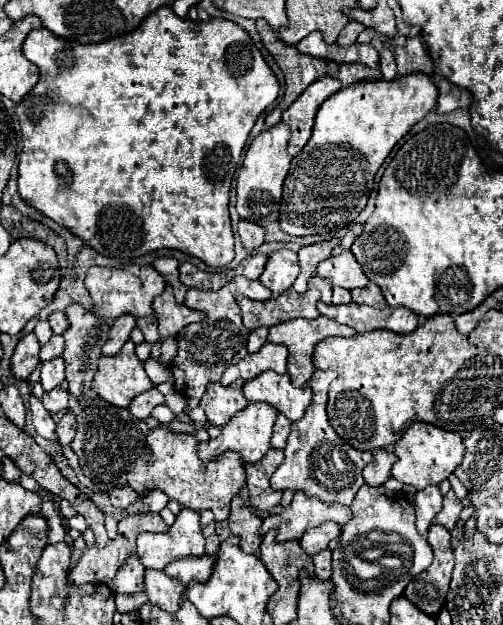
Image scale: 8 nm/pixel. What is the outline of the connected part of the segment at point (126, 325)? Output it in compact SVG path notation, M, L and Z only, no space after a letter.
M130 313L120 315L120 317L112 323L112 327L110 327L110 331L108 331L108 341L104 343L102 355L116 355L116 353L122 349L122 345L128 341L130 331L132 331L134 327L136 327L136 317L134 317L134 315L130 315Z

